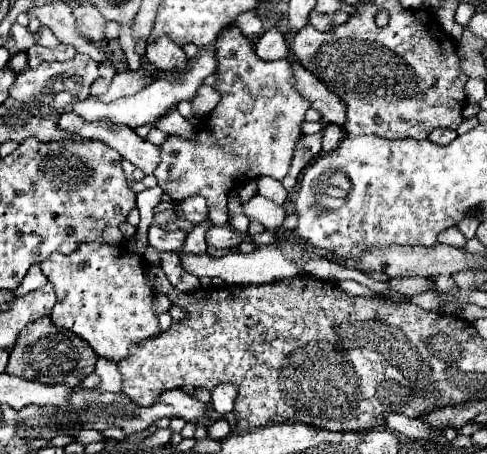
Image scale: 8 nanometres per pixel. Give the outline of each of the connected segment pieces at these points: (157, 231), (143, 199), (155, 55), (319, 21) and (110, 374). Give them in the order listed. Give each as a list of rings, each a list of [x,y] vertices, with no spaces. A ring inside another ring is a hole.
[[[155,223],[149,227],[149,245],[159,251],[179,251],[185,237],[183,231],[165,231]]]
[[[159,187],[145,189],[143,193],[137,193],[137,209],[141,211],[141,223],[139,225],[145,225],[145,229],[153,221],[153,215],[155,215],[153,209],[161,203],[161,197],[163,197],[163,191]]]
[[[161,35],[147,45],[145,57],[159,71],[167,71],[167,73],[183,73],[189,63],[181,47],[175,45],[167,35]]]
[[[315,9],[309,15],[309,23],[317,27],[319,31],[329,31],[337,25],[343,25],[349,19],[347,11],[335,11],[335,13],[317,13]]]
[[[99,357],[95,373],[99,375],[99,383],[97,383],[95,391],[99,391],[99,393],[123,393],[123,379],[121,379],[121,373],[117,371],[117,363]]]

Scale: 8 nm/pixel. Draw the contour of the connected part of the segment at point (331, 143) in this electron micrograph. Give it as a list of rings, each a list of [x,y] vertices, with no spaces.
[[[327,125],[325,131],[323,131],[323,151],[325,151],[325,153],[335,151],[337,145],[341,143],[343,135],[345,135],[345,133],[341,131],[341,127],[337,127],[337,125]]]

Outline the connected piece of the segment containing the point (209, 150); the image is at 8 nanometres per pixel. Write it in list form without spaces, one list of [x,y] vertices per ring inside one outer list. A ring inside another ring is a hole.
[[[231,25],[229,31],[221,35],[215,43],[217,51],[217,85],[215,89],[221,93],[219,105],[211,111],[209,121],[205,121],[197,133],[195,141],[187,141],[181,137],[171,135],[163,145],[161,145],[161,163],[155,169],[155,177],[159,181],[159,187],[173,199],[181,201],[193,195],[201,195],[207,199],[209,205],[209,221],[213,225],[225,225],[227,223],[227,195],[231,189],[236,189],[245,185],[245,181],[251,181],[261,175],[269,175],[277,181],[281,181],[289,167],[291,159],[295,153],[295,147],[299,139],[303,137],[303,123],[305,123],[305,113],[311,107],[311,103],[297,91],[293,85],[293,69],[287,59],[279,61],[261,61],[257,59],[253,47],[241,37],[241,31]]]

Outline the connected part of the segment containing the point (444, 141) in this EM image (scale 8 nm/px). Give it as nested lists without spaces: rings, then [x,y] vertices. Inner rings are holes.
[[[433,129],[427,139],[433,141],[433,143],[437,143],[437,145],[441,145],[441,147],[445,147],[445,145],[449,145],[455,137],[457,137],[457,133],[455,133],[453,129]]]

